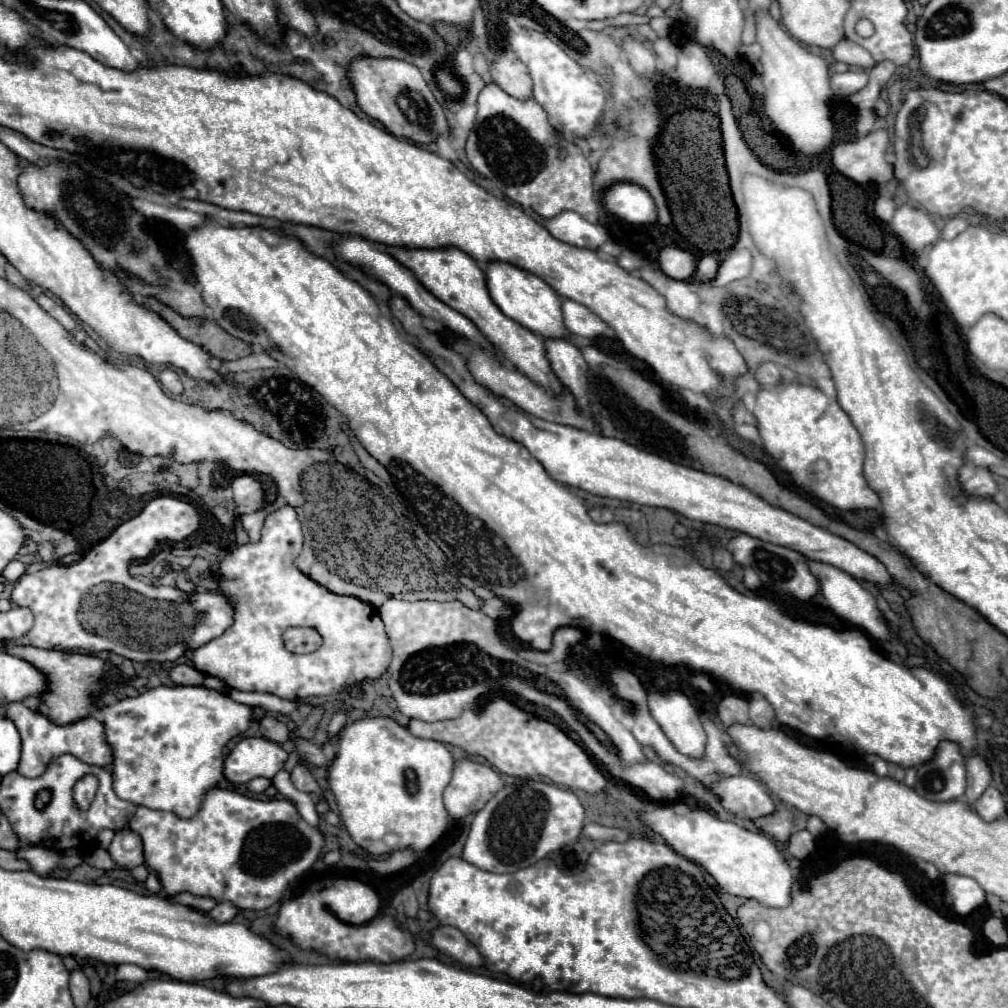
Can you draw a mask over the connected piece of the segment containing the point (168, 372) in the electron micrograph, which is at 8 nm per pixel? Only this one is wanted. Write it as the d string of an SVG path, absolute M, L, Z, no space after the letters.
M165 368L165 370L161 370L161 384L173 394L173 396L179 396L181 392L183 392L183 384L181 384L181 378L179 378L179 374L175 372L175 370L171 370L171 368Z

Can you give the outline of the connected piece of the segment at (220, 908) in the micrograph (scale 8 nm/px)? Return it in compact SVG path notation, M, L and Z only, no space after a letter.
M221 902L209 912L209 916L215 918L217 922L231 922L239 912L241 910L237 910L237 906L233 906L231 902Z

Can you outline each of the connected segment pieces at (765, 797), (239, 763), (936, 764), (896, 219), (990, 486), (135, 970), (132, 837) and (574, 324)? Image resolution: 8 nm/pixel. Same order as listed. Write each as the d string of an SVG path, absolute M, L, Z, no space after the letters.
M731 776L731 778L719 778L709 790L721 800L721 806L747 820L755 820L765 814L773 814L777 808L775 800L767 794L761 782L749 778L749 776Z
M243 738L225 758L223 774L233 784L247 784L257 776L271 780L285 762L287 752L279 744L267 738Z
M941 740L933 758L917 768L915 790L937 802L957 800L965 794L965 756L959 744Z
M909 204L897 208L889 226L909 252L921 252L925 246L939 240L939 228L931 216Z
M965 464L959 472L959 482L963 490L971 496L993 496L997 492L997 482L995 474L989 472L987 468L975 466L975 464Z
M121 964L117 968L117 980L127 980L127 982L133 982L133 984L143 984L147 980L147 970L141 970L139 966L133 966L133 964Z
M131 828L119 830L115 834L111 846L107 848L107 852L119 868L131 870L131 868L143 864L143 842L141 842L141 836L137 832L133 832Z
M563 300L563 320L565 320L567 330L581 338L597 338L609 328L589 308L573 300Z

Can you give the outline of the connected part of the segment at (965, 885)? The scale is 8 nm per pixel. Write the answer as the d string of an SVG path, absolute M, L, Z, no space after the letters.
M945 874L943 880L947 892L953 896L953 910L957 914L967 916L969 912L985 904L985 892L973 878L959 874Z

